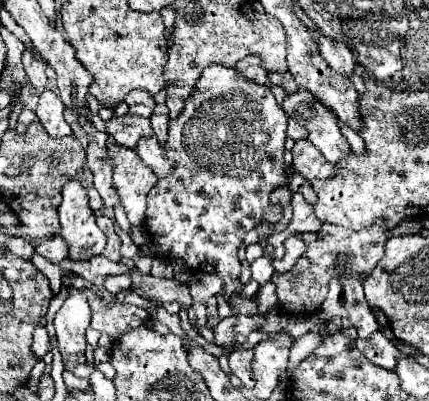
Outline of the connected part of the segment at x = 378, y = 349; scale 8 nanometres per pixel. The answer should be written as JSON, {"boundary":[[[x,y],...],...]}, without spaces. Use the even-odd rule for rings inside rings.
{"boundary":[[[375,332],[371,338],[357,338],[357,348],[381,368],[395,370],[399,350],[383,332]]]}

